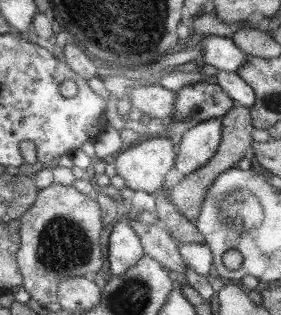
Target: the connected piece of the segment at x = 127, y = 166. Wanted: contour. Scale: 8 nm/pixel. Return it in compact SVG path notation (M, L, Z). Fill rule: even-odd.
M162 135L139 143L134 148L127 149L117 156L114 161L116 174L125 179L127 187L133 191L145 191L146 193L154 193L164 187L163 180L169 170L173 168L175 162L175 148L171 139Z

